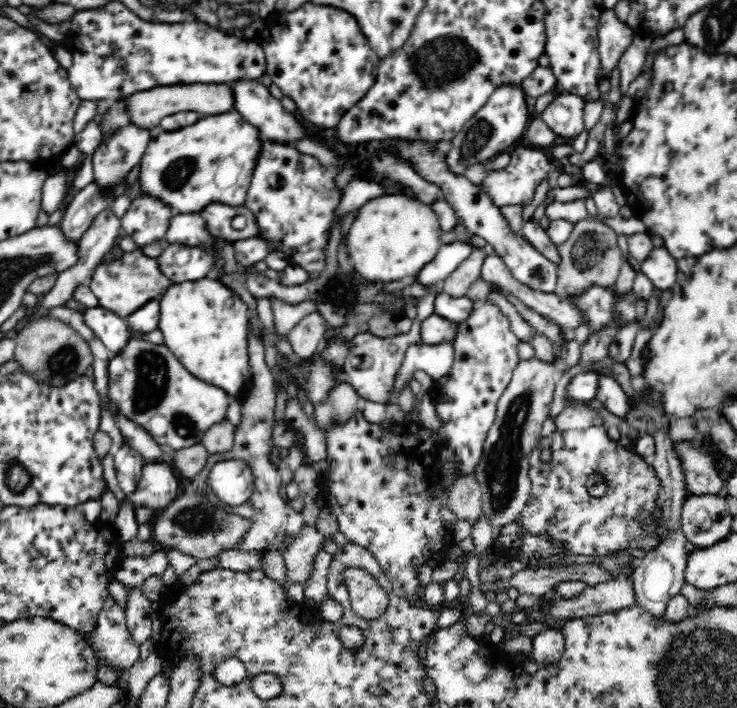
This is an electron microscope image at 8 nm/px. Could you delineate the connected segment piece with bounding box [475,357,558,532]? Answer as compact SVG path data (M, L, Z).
M536 357L521 360L497 404L494 425L490 428L484 444L484 456L475 472L483 493L483 515L496 532L518 520L530 498L532 481L529 477L529 457L539 442L544 419L550 412L557 377L553 363L542 362Z

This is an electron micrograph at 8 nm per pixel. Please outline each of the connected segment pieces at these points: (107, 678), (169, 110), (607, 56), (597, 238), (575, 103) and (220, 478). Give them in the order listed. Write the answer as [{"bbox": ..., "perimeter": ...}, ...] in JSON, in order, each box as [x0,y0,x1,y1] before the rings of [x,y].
[{"bbox":[88,595,139,685],"perimeter":[[[112,595],[104,601],[95,629],[91,632],[88,641],[99,660],[97,677],[99,682],[104,685],[116,684],[116,673],[114,673],[114,669],[106,667],[106,664],[113,666],[113,668],[119,668],[119,670],[127,670],[139,658],[139,646],[136,645],[134,639],[130,636],[130,631],[128,631],[125,608],[122,608],[122,605],[118,604]]]},{"bbox":[127,84,234,129],"perimeter":[[[182,84],[155,87],[151,90],[136,92],[127,100],[131,121],[142,129],[158,126],[160,121],[177,112],[200,112],[200,114],[220,114],[234,108],[234,94],[228,84]]]},{"bbox":[598,9,636,80],"perimeter":[[[606,9],[598,24],[599,55],[601,73],[611,80],[611,73],[617,67],[620,57],[636,38],[632,28],[618,19],[612,9]]]},{"bbox":[554,220,622,297],"perimeter":[[[582,220],[574,225],[572,236],[559,244],[558,250],[561,263],[558,271],[558,280],[554,295],[561,297],[568,294],[582,292],[590,286],[613,286],[620,272],[622,253],[618,246],[618,234],[606,226],[594,220]]]},{"bbox":[540,93,584,137],"perimeter":[[[564,93],[556,97],[541,113],[540,117],[560,137],[578,136],[584,127],[584,105],[582,96]]]},{"bbox":[206,460,253,506],"perimeter":[[[226,460],[212,466],[206,485],[224,505],[241,506],[253,494],[253,478],[249,467],[240,460]]]}]

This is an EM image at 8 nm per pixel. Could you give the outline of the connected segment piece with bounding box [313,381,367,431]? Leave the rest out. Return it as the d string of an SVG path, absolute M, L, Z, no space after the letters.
M342 381L329 392L327 401L315 408L313 425L321 431L327 430L331 423L354 416L356 410L364 408L366 401L358 396L352 385Z

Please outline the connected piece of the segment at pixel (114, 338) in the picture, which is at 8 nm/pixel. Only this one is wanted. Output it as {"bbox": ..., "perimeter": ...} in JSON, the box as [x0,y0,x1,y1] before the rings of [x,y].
{"bbox":[83,306,132,359],"perimeter":[[[90,306],[83,316],[86,324],[105,344],[110,359],[125,351],[132,335],[128,324],[122,317],[100,306]]]}

